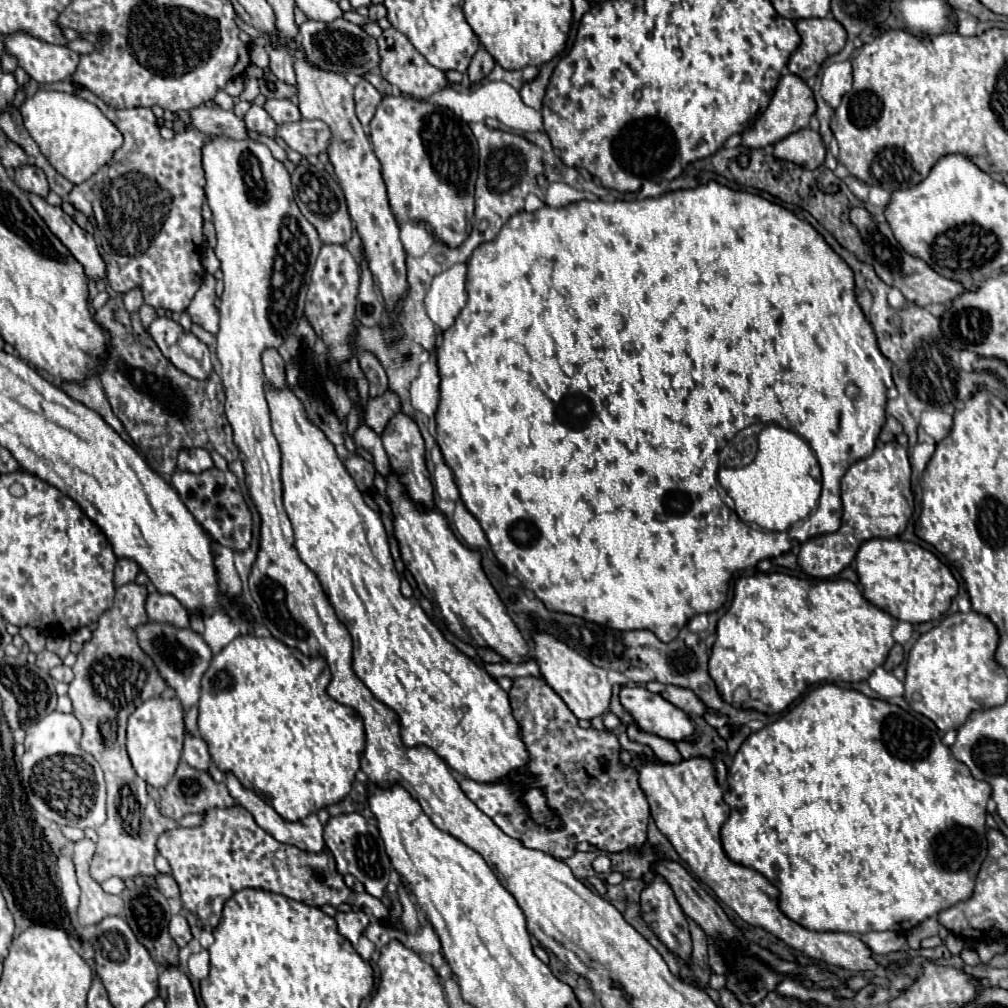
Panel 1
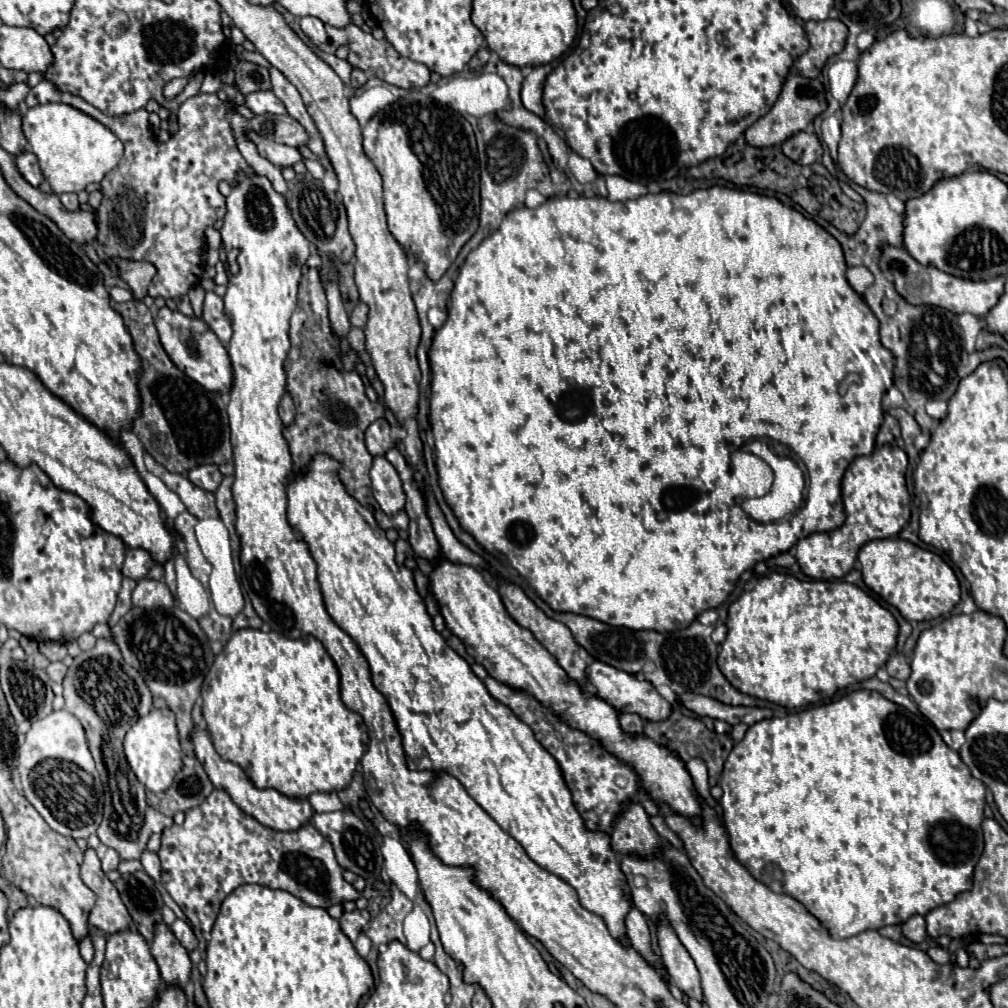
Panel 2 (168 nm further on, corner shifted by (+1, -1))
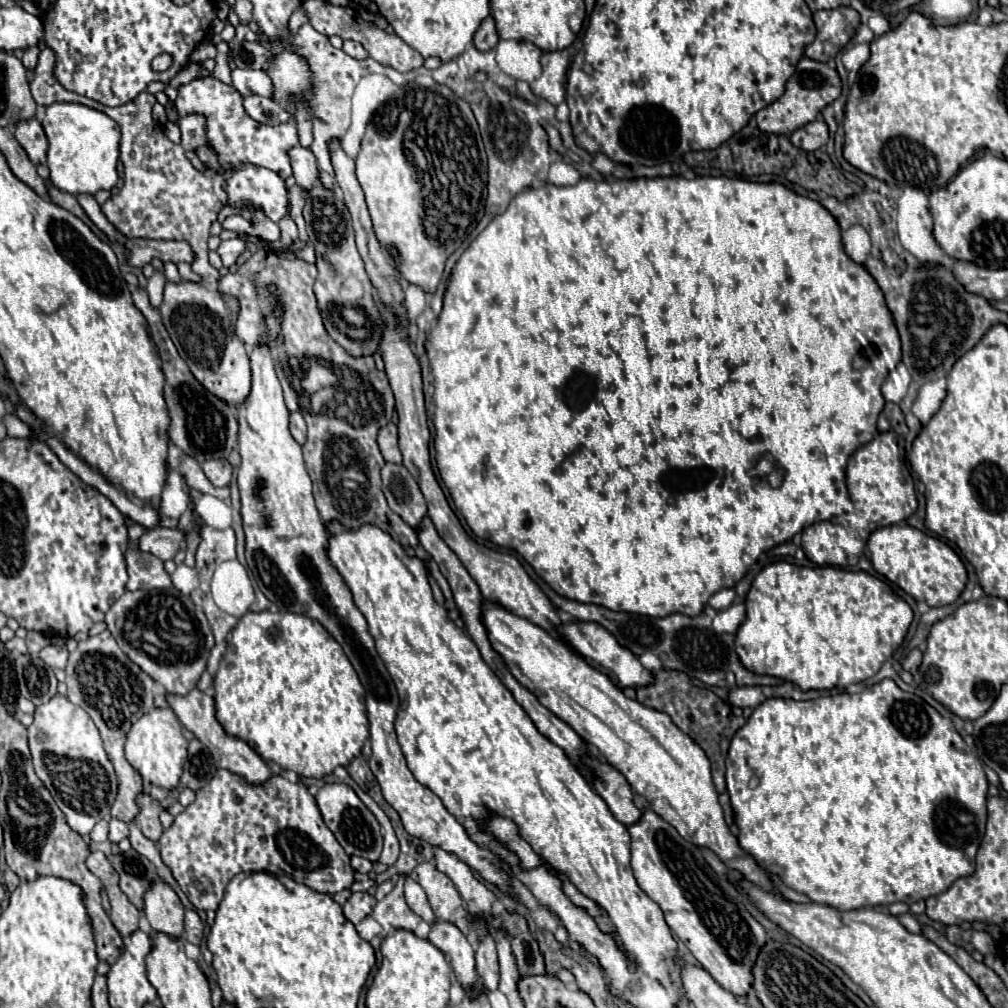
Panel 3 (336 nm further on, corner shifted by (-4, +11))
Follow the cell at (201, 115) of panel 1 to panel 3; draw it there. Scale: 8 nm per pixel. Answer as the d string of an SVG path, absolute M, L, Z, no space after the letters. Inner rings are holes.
M293 146L289 150L289 160L291 160L291 168L293 168L293 176L295 176L297 184L301 188L309 190L313 186L313 182L317 180L317 162L315 162L315 156L311 154L309 148Z

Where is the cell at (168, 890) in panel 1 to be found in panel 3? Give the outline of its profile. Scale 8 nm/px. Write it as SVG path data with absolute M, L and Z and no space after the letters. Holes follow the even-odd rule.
M143 794L143 796L141 796L141 816L139 816L137 822L139 822L141 832L143 832L149 840L153 840L153 842L159 840L159 836L161 836L161 832L163 832L161 822L159 822L159 804L157 804L157 800L153 800L149 794Z

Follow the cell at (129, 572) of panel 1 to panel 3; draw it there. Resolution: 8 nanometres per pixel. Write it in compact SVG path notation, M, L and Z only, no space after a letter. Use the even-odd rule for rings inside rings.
M155 528L155 530L147 530L139 540L137 540L137 548L141 552L149 552L161 560L169 560L177 554L179 544L185 540L183 532L179 530L171 530L171 528Z

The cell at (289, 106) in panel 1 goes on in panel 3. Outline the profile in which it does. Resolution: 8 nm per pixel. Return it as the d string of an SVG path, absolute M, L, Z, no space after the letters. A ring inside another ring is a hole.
M237 68L231 72L231 76L233 76L233 88L239 90L241 96L259 94L259 96L271 98L275 92L275 86L265 70L241 70L241 68Z

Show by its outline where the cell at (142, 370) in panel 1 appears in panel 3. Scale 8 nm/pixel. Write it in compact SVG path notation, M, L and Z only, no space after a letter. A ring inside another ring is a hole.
M135 288L131 292L135 306L141 310L141 314L145 316L147 324L149 324L149 334L159 350L161 362L163 362L163 374L165 374L165 402L167 402L167 412L171 418L171 424L167 428L167 436L169 442L175 444L177 448L181 448L187 456L191 454L191 458L195 458L197 462L205 462L211 458L229 458L235 442L237 442L237 418L235 418L235 406L227 404L225 400L213 396L211 392L207 392L201 382L191 374L191 370L187 368L187 364L183 362L183 358L177 354L175 344L171 342L165 326L163 326L163 318L159 314L159 310L155 306L151 306L149 302L149 294L145 288Z

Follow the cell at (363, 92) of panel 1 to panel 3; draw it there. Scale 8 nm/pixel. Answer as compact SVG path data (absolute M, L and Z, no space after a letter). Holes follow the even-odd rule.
M345 40L343 42L343 50L351 56L351 58L355 58L355 60L365 60L369 54L367 54L367 50L359 44L359 42L353 42L353 40Z

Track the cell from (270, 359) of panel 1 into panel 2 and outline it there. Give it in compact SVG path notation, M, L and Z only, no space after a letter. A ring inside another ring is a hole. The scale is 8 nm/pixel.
M284 394L282 402L280 402L280 418L282 418L282 424L284 426L290 426L294 422L294 416L296 416L296 408L294 408L294 402L288 394Z

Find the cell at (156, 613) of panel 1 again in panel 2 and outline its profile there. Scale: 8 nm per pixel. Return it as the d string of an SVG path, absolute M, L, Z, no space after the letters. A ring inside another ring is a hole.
M140 578L132 590L132 604L140 608L170 608L174 598L166 582Z

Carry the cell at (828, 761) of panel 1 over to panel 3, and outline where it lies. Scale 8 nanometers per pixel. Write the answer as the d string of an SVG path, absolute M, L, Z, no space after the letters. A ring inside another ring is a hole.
M889 678L857 694L835 694L807 702L769 698L759 704L747 724L737 730L727 756L727 792L735 812L735 824L739 826L739 846L767 872L777 874L789 888L809 896L813 902L821 902L837 910L891 906L893 902L913 904L945 892L957 878L971 876L975 872L975 854L985 834L987 786L983 764L979 762L975 750L967 748L951 720L943 718L917 694L903 692Z

